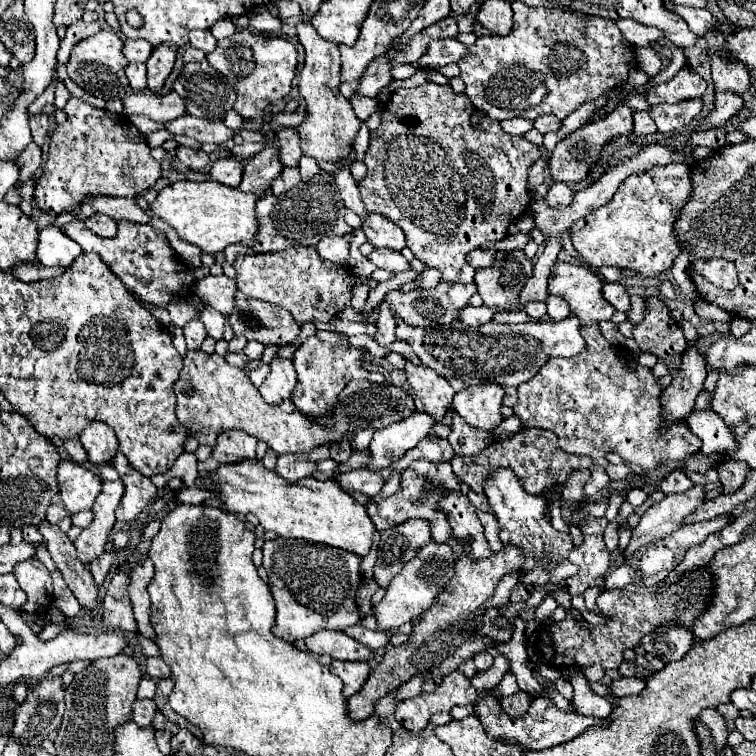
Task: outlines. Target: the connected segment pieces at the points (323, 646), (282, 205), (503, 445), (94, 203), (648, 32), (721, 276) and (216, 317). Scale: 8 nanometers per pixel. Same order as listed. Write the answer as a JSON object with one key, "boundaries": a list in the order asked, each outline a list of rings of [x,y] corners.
{"boundaries":[[[[336,630],[316,632],[316,636],[310,636],[304,642],[306,642],[308,652],[328,654],[334,660],[370,660],[372,658],[370,648],[360,646],[356,640],[352,640],[344,632],[336,632]]],[[[318,172],[308,182],[300,182],[284,196],[268,194],[256,202],[258,232],[254,236],[252,252],[278,252],[296,244],[318,244],[324,236],[346,236],[352,228],[344,222],[344,202],[328,172]]],[[[524,428],[508,440],[492,442],[490,448],[486,448],[484,452],[476,454],[476,456],[454,456],[450,464],[454,468],[454,474],[464,484],[468,484],[470,490],[474,490],[474,492],[482,492],[484,478],[492,472],[492,468],[506,466],[516,472],[516,476],[520,478],[520,484],[526,488],[528,494],[544,494],[552,488],[560,488],[574,470],[592,464],[592,460],[586,456],[580,456],[580,454],[564,452],[560,448],[558,436],[554,432],[538,430],[538,428]]],[[[84,196],[82,206],[92,206],[94,210],[110,216],[114,222],[132,220],[138,224],[148,224],[148,216],[132,198],[112,198],[112,196]]],[[[620,18],[616,20],[616,26],[620,28],[622,36],[632,44],[632,46],[648,46],[650,42],[656,42],[662,38],[662,32],[658,28],[644,26],[636,20],[630,18]]],[[[696,260],[692,262],[692,266],[698,274],[702,274],[708,282],[722,290],[734,290],[738,284],[736,268],[728,260]]],[[[204,306],[204,310],[200,312],[200,320],[204,322],[204,326],[206,326],[206,330],[208,330],[208,334],[210,334],[212,338],[222,340],[226,318],[224,318],[220,312],[216,312],[216,310],[210,308],[210,306]]]]}

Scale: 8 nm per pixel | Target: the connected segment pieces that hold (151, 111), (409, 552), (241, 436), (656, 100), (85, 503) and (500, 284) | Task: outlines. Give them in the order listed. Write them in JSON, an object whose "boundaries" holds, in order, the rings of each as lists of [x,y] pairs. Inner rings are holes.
{"boundaries":[[[[148,90],[130,94],[124,98],[124,110],[128,116],[142,114],[156,122],[170,122],[182,116],[188,116],[184,101],[175,91],[164,96],[156,96]]],[[[406,520],[382,532],[382,544],[378,548],[378,562],[374,566],[374,580],[386,588],[388,582],[410,562],[420,548],[432,540],[428,520]]],[[[230,430],[218,436],[216,446],[208,460],[198,462],[198,472],[200,476],[208,476],[214,472],[220,464],[234,464],[242,460],[252,460],[256,456],[256,438],[240,432],[240,430]]],[[[682,68],[680,74],[674,76],[674,80],[648,90],[646,102],[650,106],[656,106],[662,102],[680,102],[680,100],[700,98],[704,90],[706,90],[706,80],[692,68]]],[[[62,462],[58,468],[58,486],[60,498],[65,508],[74,512],[92,509],[96,496],[102,492],[102,480],[92,470],[74,464]]],[[[522,250],[498,252],[494,266],[476,270],[476,288],[484,300],[484,306],[512,312],[520,304],[520,292],[524,282],[532,276],[532,260]]]]}

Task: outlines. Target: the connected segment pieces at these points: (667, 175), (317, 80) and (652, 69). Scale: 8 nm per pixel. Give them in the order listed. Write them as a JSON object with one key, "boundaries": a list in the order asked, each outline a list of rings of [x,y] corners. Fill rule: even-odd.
{"boundaries":[[[[668,164],[656,166],[642,174],[628,176],[612,200],[592,210],[584,220],[586,226],[572,234],[576,252],[594,268],[614,266],[620,270],[636,270],[644,276],[656,276],[668,270],[680,254],[674,222],[680,206],[690,194],[690,166]]],[[[300,20],[296,26],[296,36],[306,50],[306,62],[300,72],[300,94],[306,100],[306,118],[298,126],[300,132],[300,148],[306,156],[316,160],[338,160],[346,158],[352,152],[352,140],[360,128],[360,120],[356,118],[348,98],[338,92],[338,76],[340,76],[340,52],[338,46],[324,40],[310,22]]],[[[634,48],[634,52],[636,52],[636,62],[644,72],[648,72],[650,76],[656,76],[660,72],[660,58],[658,58],[658,54],[654,50]]]]}

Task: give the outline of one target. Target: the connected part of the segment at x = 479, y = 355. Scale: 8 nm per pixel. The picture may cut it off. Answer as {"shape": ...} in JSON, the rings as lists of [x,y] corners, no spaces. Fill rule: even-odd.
{"shape":[[[568,316],[560,322],[530,322],[530,324],[498,324],[490,322],[480,328],[472,328],[464,322],[452,322],[450,326],[414,328],[398,322],[396,336],[408,340],[414,354],[422,364],[430,366],[444,378],[458,378],[466,384],[500,384],[520,386],[528,382],[550,356],[576,356],[586,348],[580,336],[580,320]]]}

